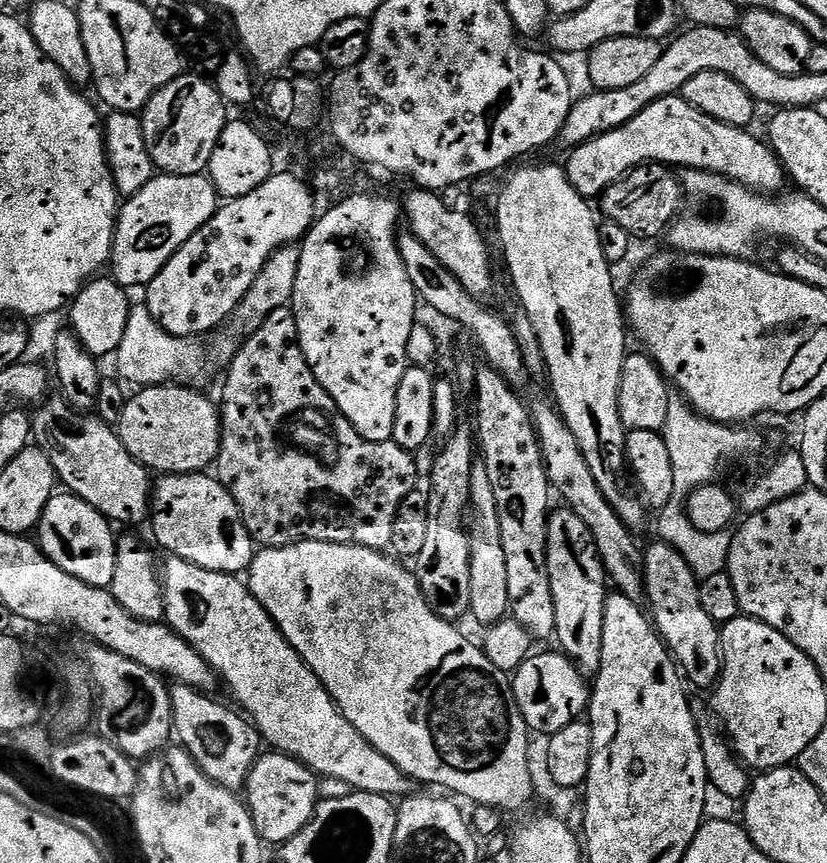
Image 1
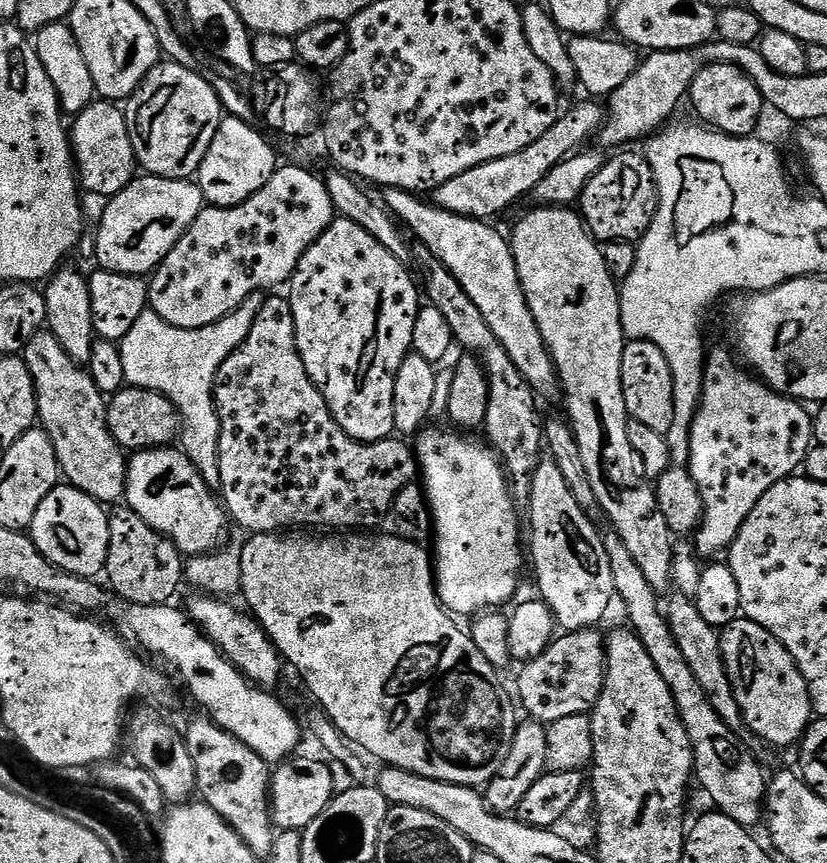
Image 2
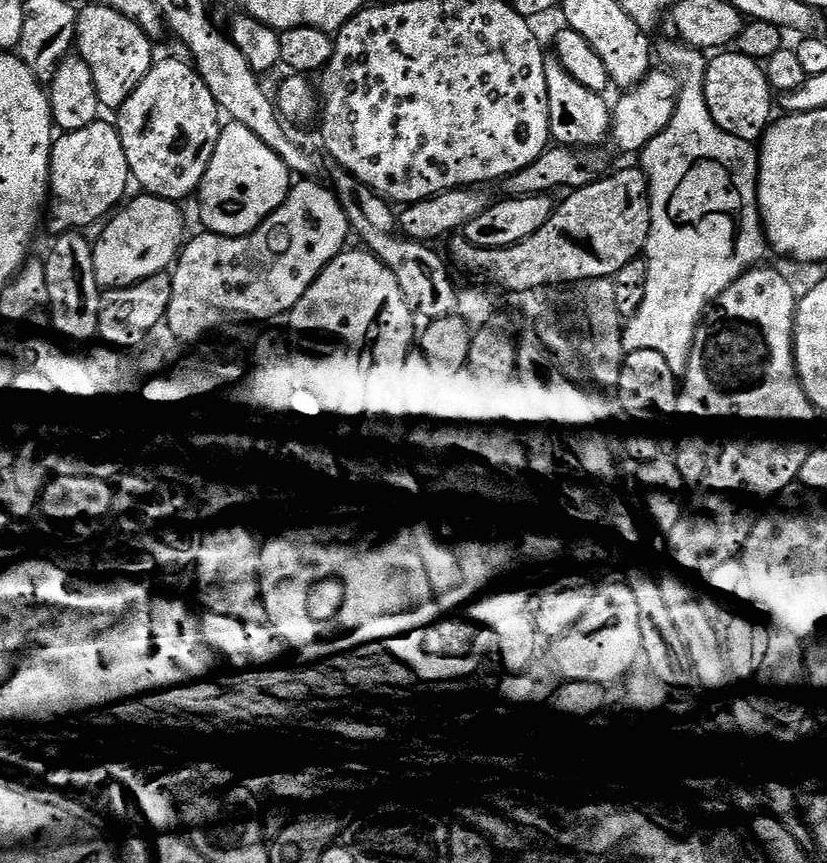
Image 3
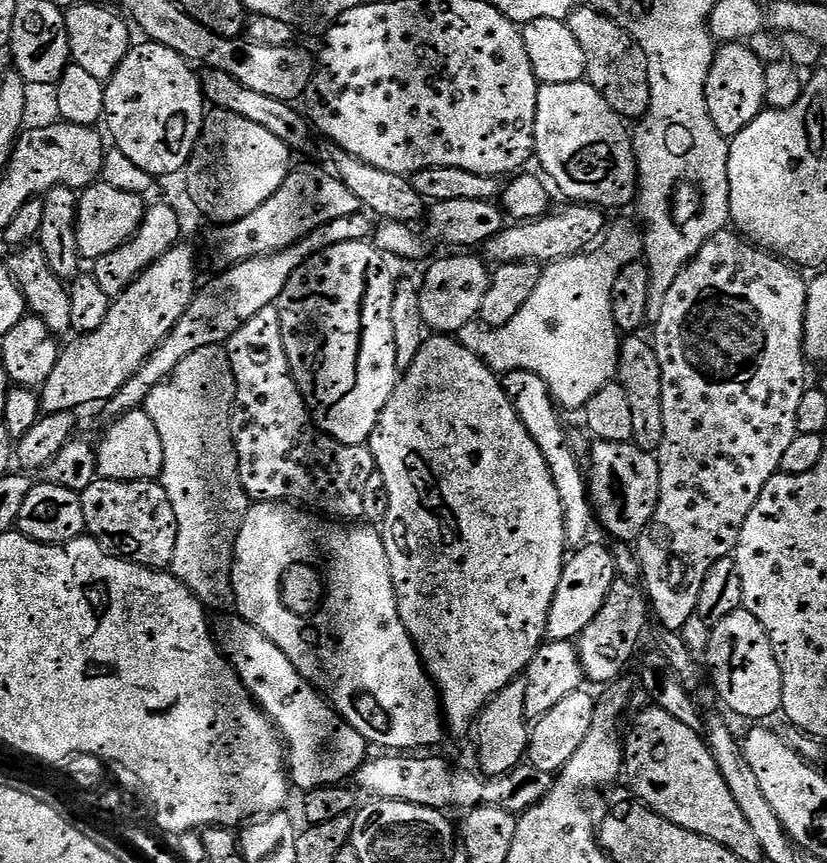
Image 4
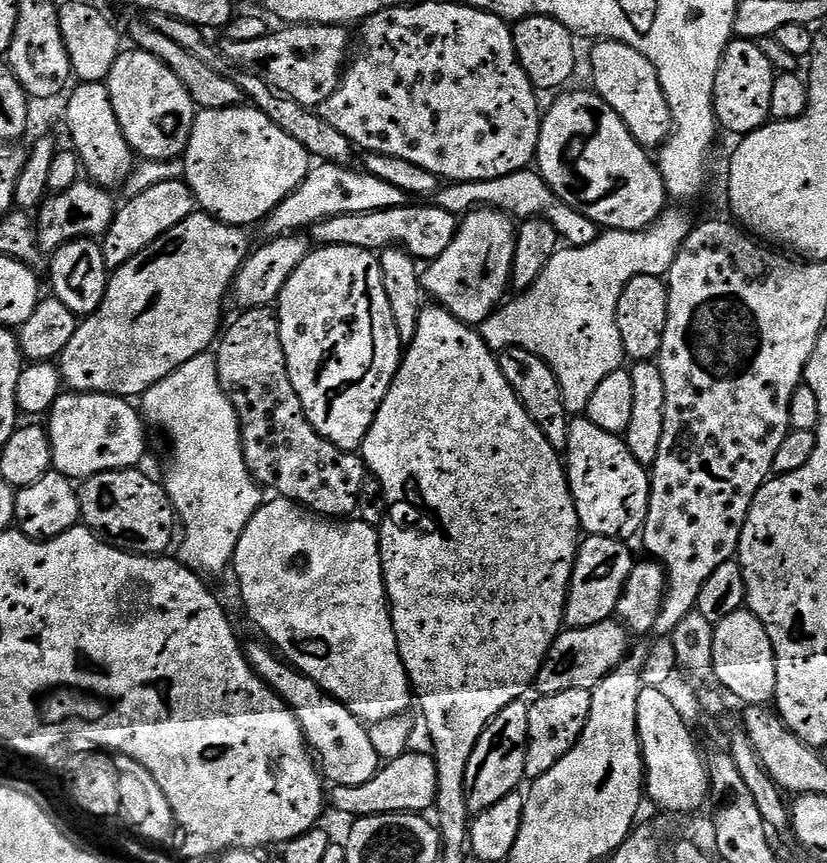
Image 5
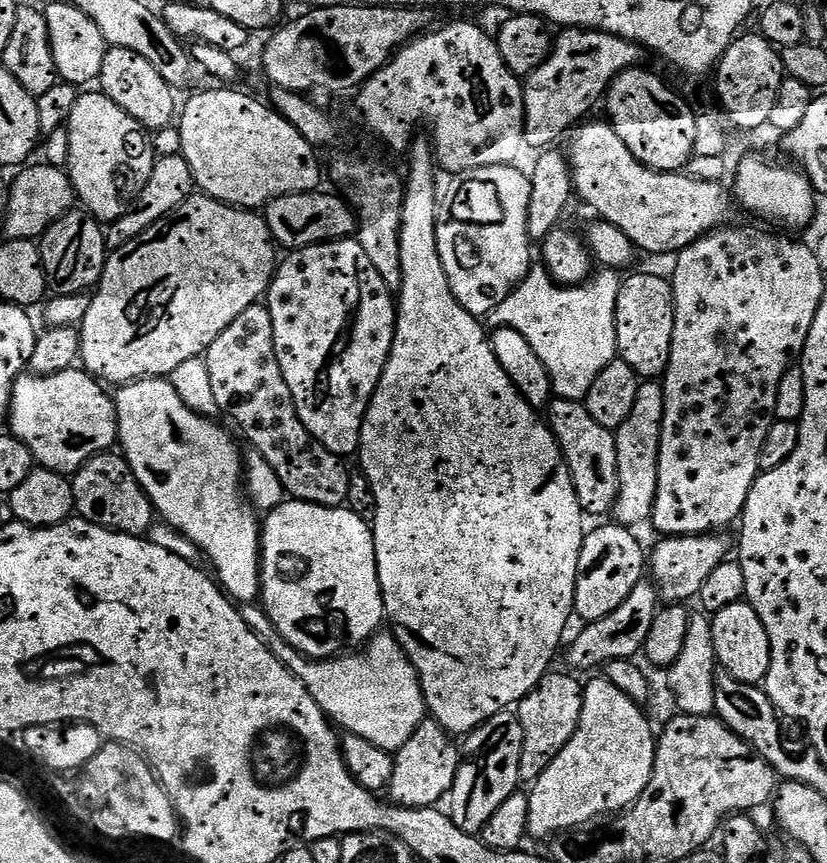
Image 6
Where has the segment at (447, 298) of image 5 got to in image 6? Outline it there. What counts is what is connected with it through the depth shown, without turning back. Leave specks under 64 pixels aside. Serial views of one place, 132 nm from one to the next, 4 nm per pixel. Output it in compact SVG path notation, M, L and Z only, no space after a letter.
M482 166L478 170L459 173L456 189L452 197L447 197L440 210L440 221L436 223L438 234L438 254L442 254L442 266L454 290L454 298L471 316L487 317L517 288L534 266L532 260L533 241L528 239L528 215L530 214L530 194L532 177L520 166Z

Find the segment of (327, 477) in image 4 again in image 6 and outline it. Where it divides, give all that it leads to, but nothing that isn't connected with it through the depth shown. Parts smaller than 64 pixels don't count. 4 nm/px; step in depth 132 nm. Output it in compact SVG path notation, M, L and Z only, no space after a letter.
M261 302L250 306L250 310L242 310L218 338L204 353L206 370L210 370L210 382L214 386L214 402L221 413L225 412L240 427L239 435L252 443L251 447L274 469L274 474L282 482L285 493L291 499L305 500L307 504L317 504L327 508L339 508L347 505L348 491L352 484L348 481L348 468L343 459L335 456L322 442L318 442L306 430L302 418L298 418L298 410L294 398L290 394L290 386L286 386L286 378L282 378L282 366L278 366L278 354L274 350L274 322L270 318L267 303Z

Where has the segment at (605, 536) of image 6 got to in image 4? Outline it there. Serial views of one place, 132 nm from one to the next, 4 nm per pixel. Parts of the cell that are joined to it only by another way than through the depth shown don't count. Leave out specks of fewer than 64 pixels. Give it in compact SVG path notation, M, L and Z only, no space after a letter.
M585 543L583 547L573 551L567 557L564 573L558 582L558 590L554 594L554 602L550 606L547 635L549 641L575 641L580 637L586 630L586 626L590 626L590 622L594 622L598 610L602 610L612 589L612 584L618 578L613 549L608 546L603 548L600 544L592 543Z

